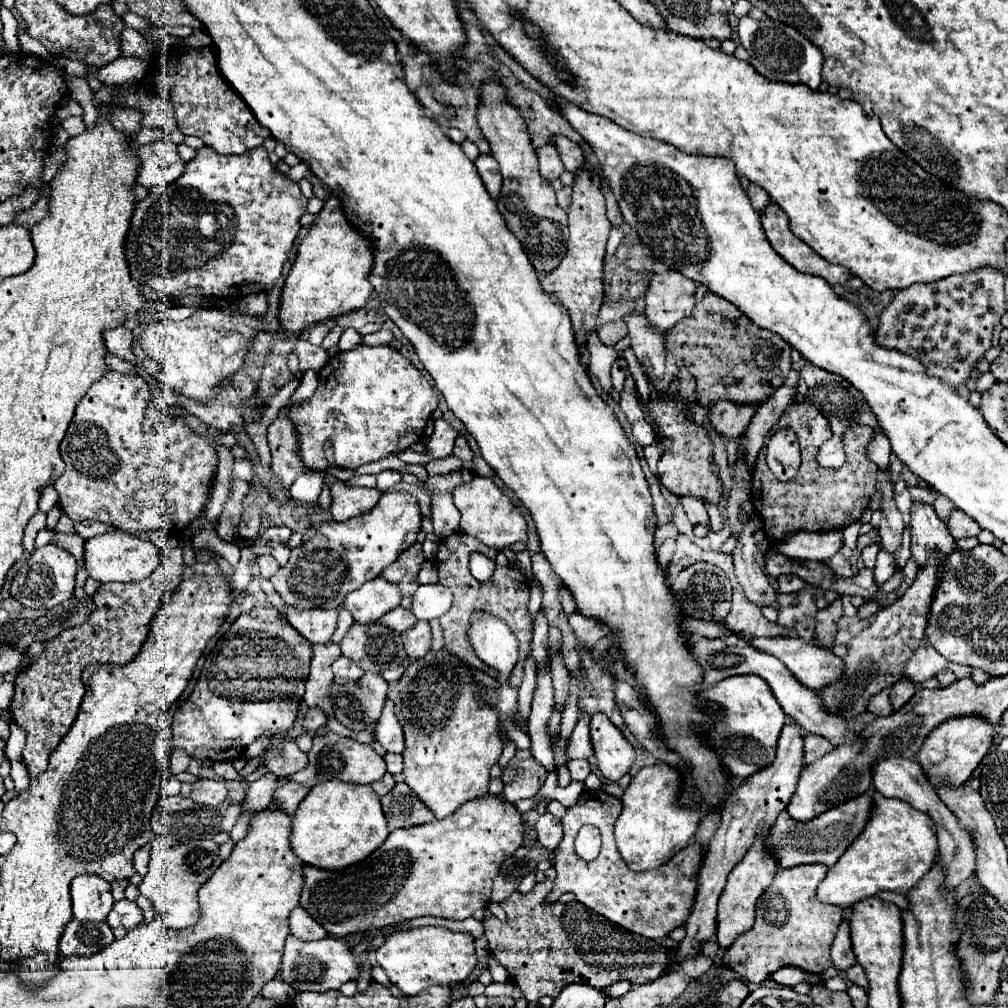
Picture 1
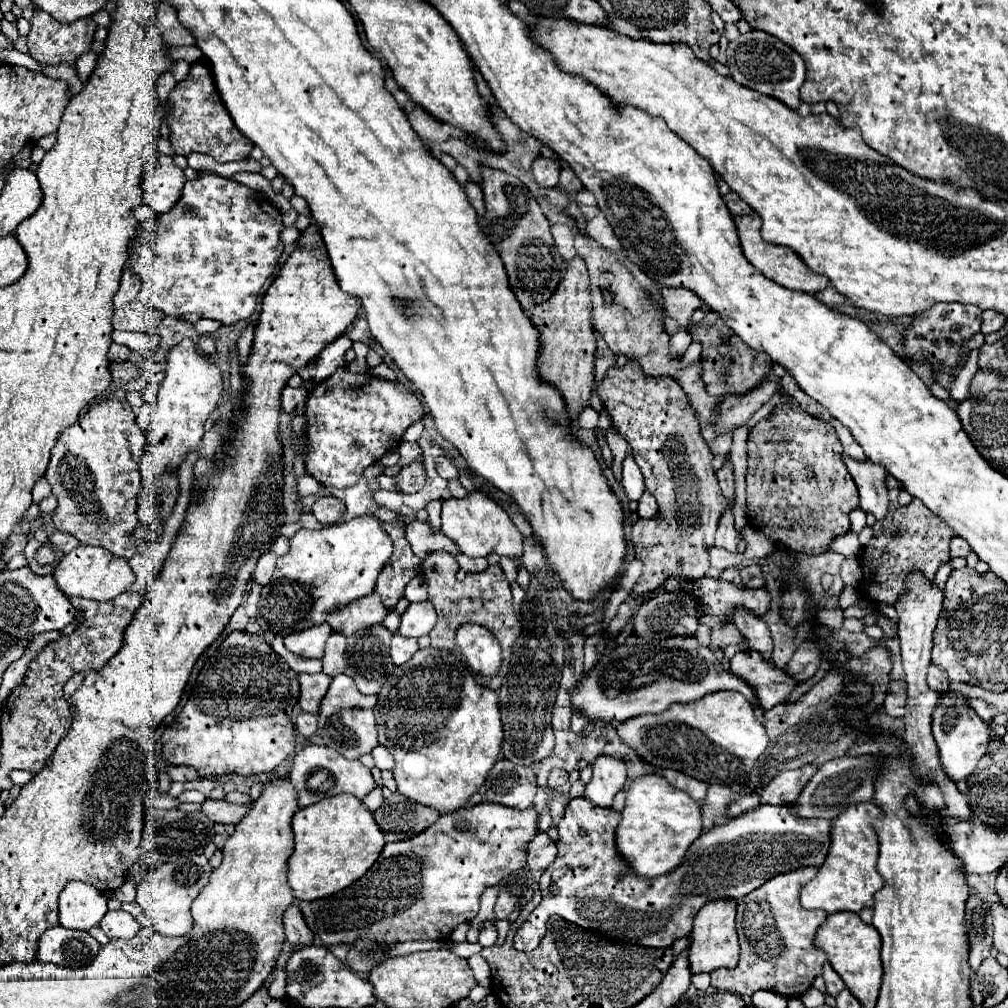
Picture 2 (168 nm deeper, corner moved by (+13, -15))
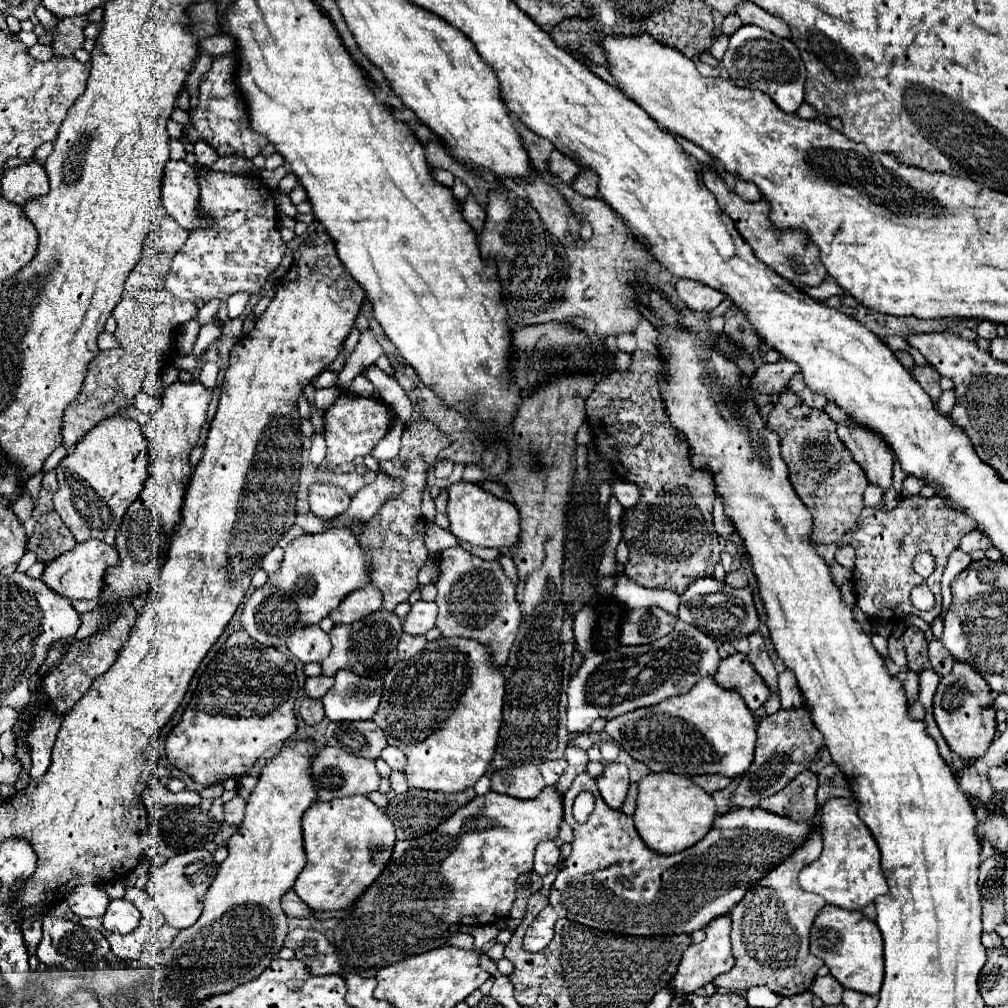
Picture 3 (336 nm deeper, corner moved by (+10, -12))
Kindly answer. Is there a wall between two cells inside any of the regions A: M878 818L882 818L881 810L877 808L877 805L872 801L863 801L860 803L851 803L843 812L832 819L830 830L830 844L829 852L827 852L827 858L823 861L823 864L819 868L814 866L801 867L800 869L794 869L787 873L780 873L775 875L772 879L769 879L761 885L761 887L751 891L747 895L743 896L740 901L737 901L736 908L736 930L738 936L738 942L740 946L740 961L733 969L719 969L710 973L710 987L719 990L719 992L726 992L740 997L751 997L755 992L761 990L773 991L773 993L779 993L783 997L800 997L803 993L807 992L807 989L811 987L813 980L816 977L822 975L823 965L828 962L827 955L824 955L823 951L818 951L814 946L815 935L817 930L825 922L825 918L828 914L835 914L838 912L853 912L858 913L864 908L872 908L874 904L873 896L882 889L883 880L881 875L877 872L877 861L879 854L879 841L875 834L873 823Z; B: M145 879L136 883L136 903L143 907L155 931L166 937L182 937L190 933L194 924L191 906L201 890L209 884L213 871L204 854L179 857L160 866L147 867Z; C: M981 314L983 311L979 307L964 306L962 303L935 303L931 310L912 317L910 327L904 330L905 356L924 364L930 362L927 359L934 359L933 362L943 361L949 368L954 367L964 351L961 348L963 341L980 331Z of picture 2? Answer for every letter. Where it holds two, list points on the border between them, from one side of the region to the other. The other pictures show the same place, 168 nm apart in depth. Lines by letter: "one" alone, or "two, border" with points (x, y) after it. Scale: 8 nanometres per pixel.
A: two, border (818, 868), (817, 872), (799, 892), (799, 901), (805, 908), (822, 909), (828, 913)
B: one
C: one

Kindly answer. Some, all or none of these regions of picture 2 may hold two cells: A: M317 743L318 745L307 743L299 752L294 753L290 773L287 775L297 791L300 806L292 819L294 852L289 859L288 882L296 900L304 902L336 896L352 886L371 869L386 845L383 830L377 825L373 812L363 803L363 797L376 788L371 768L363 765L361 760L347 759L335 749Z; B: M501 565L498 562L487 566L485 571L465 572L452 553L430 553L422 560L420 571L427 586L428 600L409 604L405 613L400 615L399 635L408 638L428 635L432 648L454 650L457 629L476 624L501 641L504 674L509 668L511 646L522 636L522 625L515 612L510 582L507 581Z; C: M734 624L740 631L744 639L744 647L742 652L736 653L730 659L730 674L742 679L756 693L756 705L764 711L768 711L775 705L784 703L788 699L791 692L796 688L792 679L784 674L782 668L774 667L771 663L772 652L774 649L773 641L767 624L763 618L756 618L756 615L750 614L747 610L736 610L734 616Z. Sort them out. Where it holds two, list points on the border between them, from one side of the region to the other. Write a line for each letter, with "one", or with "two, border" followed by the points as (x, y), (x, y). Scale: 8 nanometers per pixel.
A: two, border (362, 800), (348, 793), (339, 793), (333, 796), (326, 796), (300, 808)
B: two, border (428, 600), (436, 613), (435, 623), (428, 634)
C: two, border (744, 648), (756, 651), (770, 663)

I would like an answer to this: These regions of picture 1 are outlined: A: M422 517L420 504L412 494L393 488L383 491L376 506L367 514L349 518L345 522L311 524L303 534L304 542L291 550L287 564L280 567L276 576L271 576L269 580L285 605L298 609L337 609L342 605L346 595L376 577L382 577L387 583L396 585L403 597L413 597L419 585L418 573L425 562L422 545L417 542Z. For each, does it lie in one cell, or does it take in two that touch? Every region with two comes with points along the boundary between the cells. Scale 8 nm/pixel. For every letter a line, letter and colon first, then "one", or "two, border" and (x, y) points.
A: two, border (416, 542), (412, 543), (392, 563), (389, 563), (380, 572), (380, 576)

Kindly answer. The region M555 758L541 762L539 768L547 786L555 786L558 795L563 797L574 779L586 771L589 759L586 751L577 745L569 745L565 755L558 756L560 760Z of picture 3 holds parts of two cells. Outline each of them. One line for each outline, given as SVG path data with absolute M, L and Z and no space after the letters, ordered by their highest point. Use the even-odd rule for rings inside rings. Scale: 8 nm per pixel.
M569 745L564 757L569 764L568 769L566 772L563 772L555 785L556 792L558 792L560 797L565 795L574 779L577 779L579 774L586 771L587 764L589 763L586 751L577 745Z
M558 756L560 760L555 760L555 758L552 757L549 761L543 761L539 764L540 772L547 786L555 786L563 772L568 769L569 764L564 756Z

